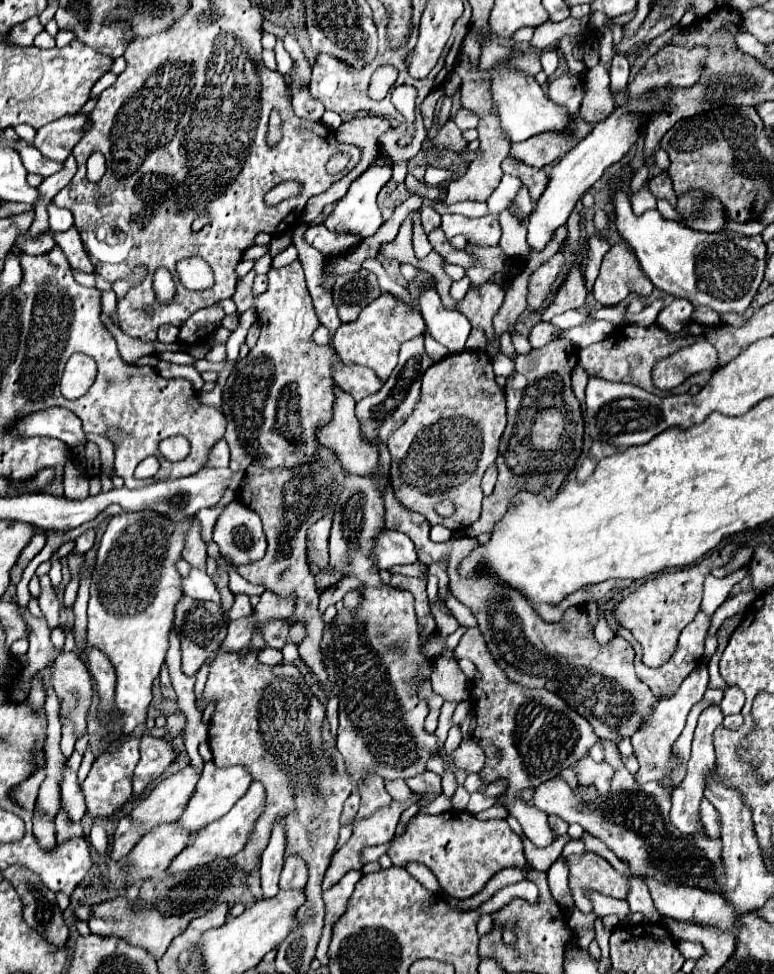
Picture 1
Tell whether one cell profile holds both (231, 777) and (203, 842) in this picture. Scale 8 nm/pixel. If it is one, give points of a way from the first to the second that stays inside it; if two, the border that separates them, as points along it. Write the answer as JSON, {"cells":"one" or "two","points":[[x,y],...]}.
{"cells":"two","points":[[194,835],[202,828],[210,825],[210,822],[219,820],[224,814],[227,814],[232,809],[232,806],[246,794],[251,781]]}

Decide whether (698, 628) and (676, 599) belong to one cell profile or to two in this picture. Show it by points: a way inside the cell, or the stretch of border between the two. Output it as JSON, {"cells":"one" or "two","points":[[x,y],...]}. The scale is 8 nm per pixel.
{"cells":"two","points":[[660,667],[666,664],[676,651],[680,632],[701,611]]}

